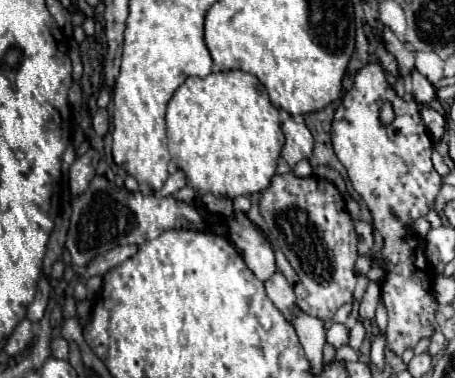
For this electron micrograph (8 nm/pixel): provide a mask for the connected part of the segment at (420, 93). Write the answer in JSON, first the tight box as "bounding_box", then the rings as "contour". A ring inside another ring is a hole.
{"bounding_box":[412,71,436,107],"contour":[[[414,71],[412,73],[412,95],[414,95],[416,103],[428,107],[430,101],[436,99],[436,89],[426,77],[422,77],[418,71]]]}

